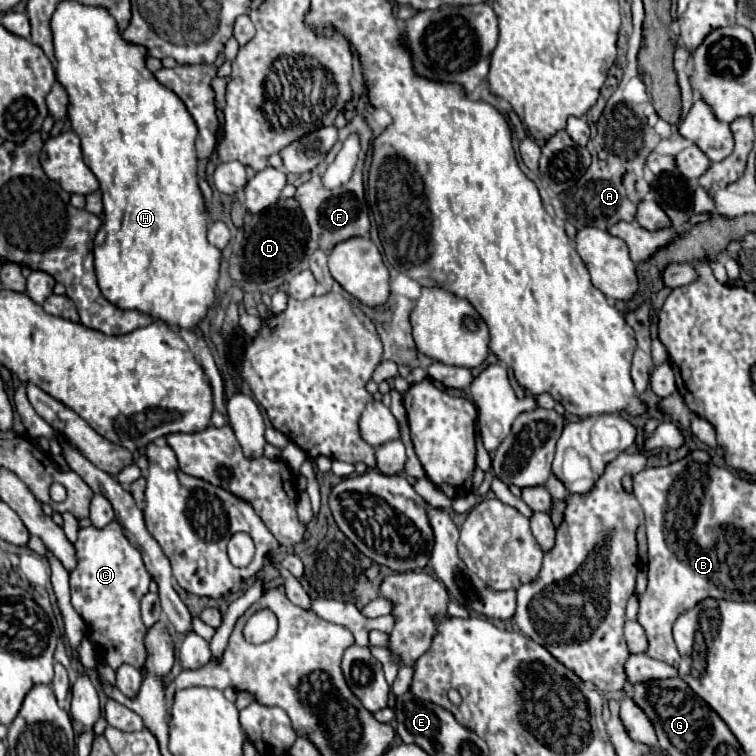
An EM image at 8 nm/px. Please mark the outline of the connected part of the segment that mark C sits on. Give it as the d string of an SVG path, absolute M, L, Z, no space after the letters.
M110 521L102 529L94 525L80 529L74 547L78 563L70 573L72 607L88 625L86 637L96 647L98 663L110 665L114 671L120 665L142 669L146 625L140 619L140 601L148 593L152 577L142 563L140 551L130 545L118 521Z

